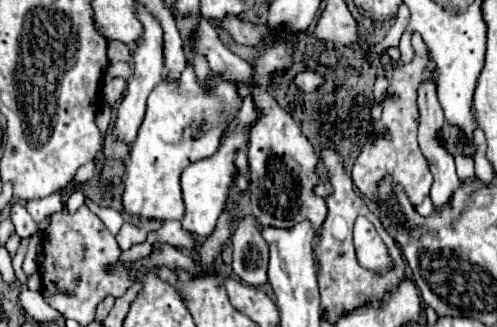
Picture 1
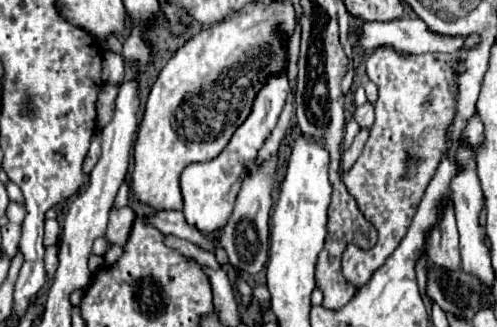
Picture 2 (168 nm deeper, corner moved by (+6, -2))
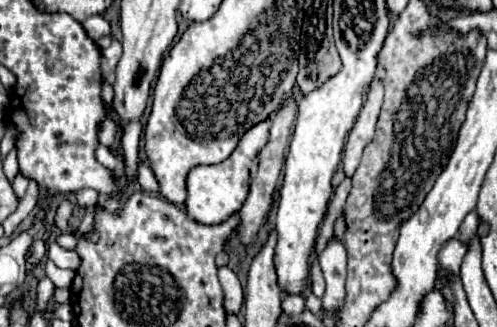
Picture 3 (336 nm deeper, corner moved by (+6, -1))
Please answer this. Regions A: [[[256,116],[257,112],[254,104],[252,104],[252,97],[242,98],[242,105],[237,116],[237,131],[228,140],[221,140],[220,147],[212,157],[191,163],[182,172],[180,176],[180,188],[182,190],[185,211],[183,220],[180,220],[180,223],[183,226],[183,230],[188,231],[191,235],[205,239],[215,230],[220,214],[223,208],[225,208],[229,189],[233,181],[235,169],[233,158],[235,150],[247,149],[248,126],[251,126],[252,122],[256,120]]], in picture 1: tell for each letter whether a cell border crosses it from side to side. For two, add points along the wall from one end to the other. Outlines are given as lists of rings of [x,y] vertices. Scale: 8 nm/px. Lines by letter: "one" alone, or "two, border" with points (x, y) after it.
A: one

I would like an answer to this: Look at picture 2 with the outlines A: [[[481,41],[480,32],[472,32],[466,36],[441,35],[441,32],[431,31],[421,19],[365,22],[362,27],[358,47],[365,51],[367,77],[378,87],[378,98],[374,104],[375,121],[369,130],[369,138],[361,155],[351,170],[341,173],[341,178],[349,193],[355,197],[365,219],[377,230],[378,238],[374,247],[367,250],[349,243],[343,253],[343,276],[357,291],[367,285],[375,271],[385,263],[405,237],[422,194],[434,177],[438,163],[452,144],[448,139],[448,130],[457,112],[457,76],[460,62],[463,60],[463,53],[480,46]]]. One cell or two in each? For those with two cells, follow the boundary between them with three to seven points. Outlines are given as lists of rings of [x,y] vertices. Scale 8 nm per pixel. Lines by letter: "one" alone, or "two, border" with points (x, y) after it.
A: two, border (365, 53), (376, 46), (384, 45), (395, 47), (405, 53), (462, 53)

